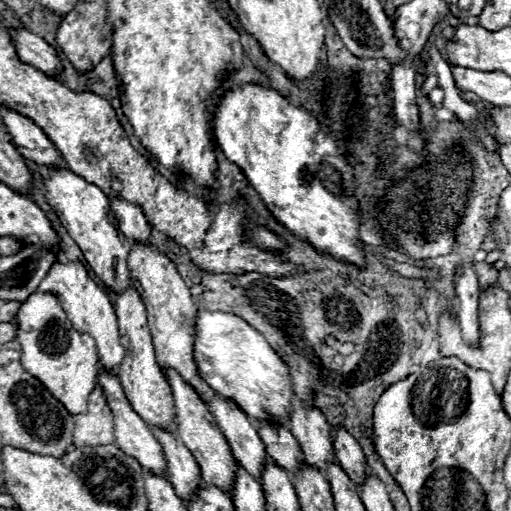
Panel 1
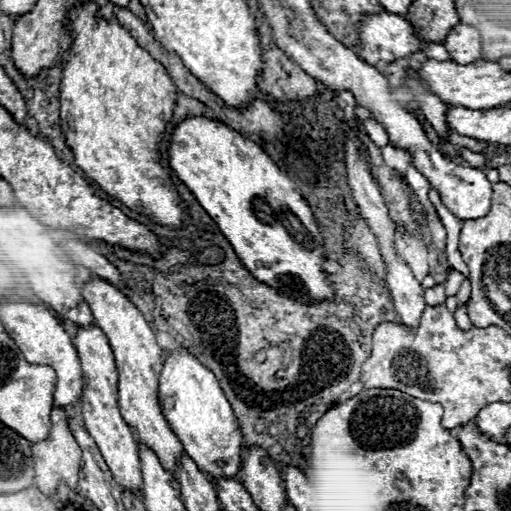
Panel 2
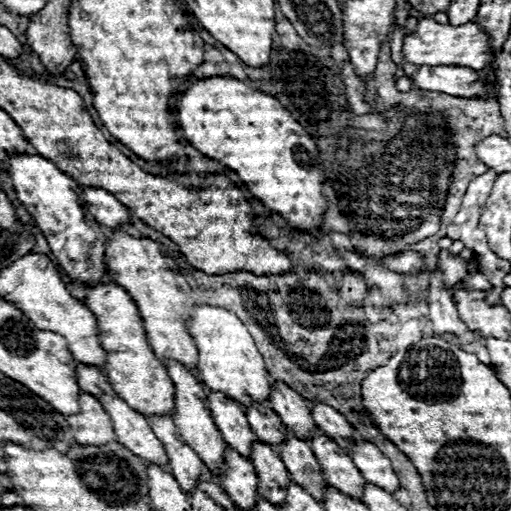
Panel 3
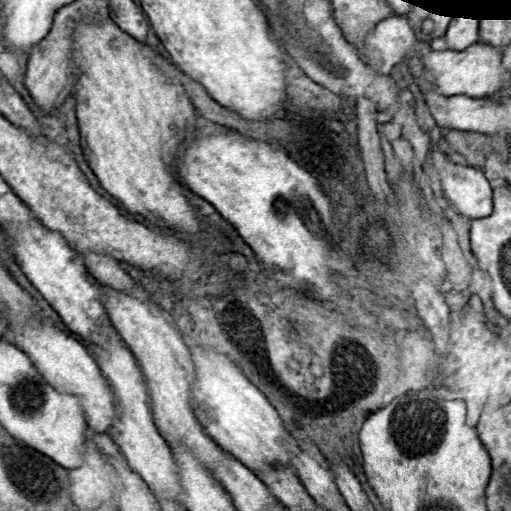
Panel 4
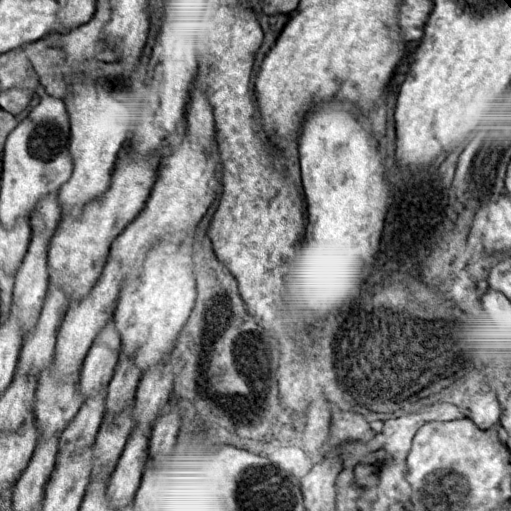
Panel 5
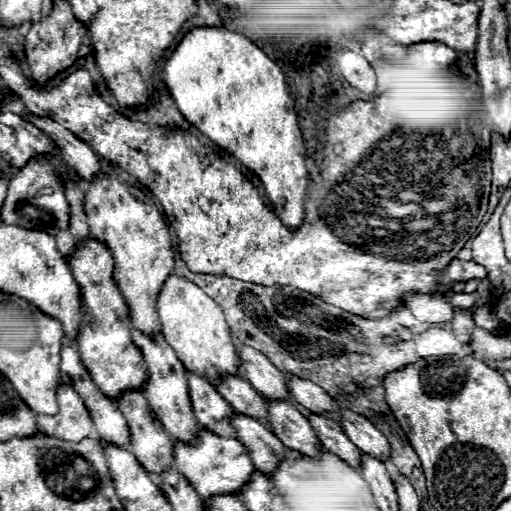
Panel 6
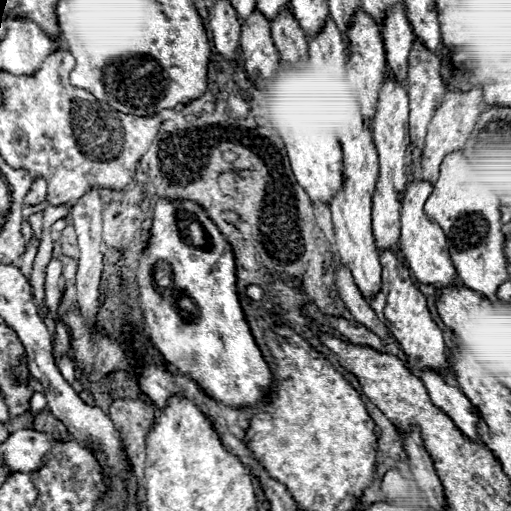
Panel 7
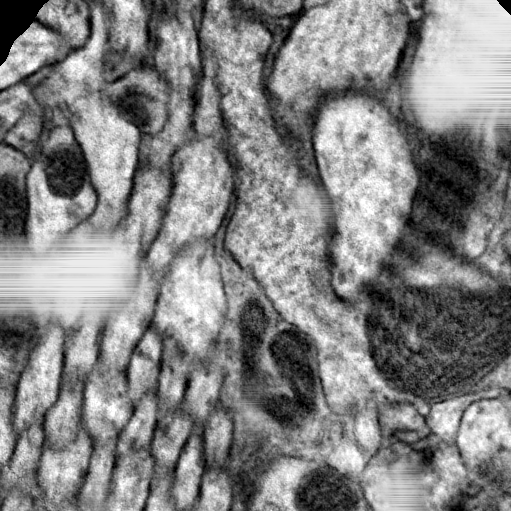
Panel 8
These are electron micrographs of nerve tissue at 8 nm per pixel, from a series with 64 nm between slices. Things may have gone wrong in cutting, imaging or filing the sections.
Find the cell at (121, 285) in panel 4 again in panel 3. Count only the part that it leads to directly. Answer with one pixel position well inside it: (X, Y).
(113, 215)

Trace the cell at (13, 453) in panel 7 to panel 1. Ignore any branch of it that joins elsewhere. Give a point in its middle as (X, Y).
(414, 23)

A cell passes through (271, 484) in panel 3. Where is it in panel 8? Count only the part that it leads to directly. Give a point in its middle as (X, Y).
(138, 433)

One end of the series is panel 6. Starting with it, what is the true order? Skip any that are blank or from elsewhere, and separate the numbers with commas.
6, 8, 5, 3, 1, 4, 2, 7

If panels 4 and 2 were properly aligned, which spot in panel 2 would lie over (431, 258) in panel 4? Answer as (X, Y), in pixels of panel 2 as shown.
(415, 257)

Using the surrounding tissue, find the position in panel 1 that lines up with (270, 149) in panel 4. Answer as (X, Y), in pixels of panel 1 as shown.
(303, 119)

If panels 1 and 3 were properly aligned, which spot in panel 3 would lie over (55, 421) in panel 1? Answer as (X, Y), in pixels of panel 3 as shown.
(54, 423)

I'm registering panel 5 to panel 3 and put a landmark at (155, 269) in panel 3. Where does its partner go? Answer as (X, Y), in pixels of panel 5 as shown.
(186, 202)

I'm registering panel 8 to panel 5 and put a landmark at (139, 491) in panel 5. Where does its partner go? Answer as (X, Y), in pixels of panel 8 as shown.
(199, 505)

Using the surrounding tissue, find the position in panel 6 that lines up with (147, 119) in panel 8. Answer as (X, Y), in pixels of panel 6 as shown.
(48, 219)

